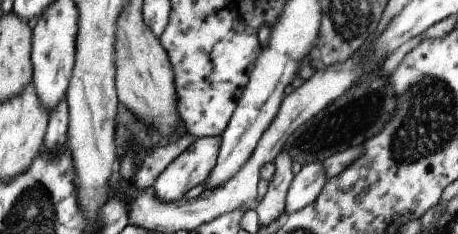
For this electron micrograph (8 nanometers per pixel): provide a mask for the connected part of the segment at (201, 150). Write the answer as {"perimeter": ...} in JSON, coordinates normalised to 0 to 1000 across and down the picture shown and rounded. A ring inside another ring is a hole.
{"perimeter":[[[483,581],[430,585],[367,709],[354,722],[332,786],[347,859],[397,850],[410,808],[448,778],[448,756],[469,705]]]}

